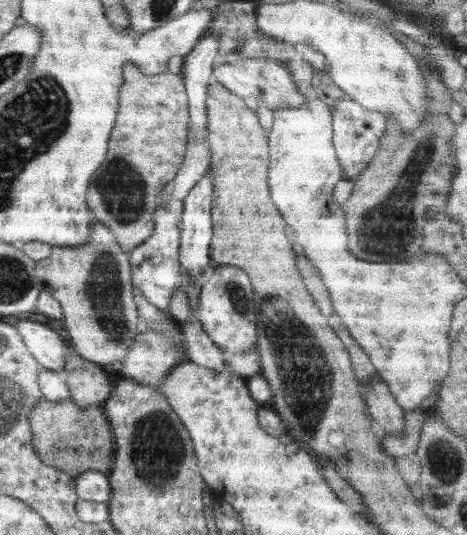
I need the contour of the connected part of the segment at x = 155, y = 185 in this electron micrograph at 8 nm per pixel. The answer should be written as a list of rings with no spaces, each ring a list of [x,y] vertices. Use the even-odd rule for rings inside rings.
[[[126,65],[124,72],[126,80],[119,92],[119,106],[109,137],[107,159],[90,179],[86,202],[98,223],[106,225],[119,246],[125,252],[129,252],[153,235],[154,212],[162,202],[160,191],[167,188],[176,178],[185,158],[190,118],[185,83],[180,75],[166,71],[147,76],[132,65]]]

